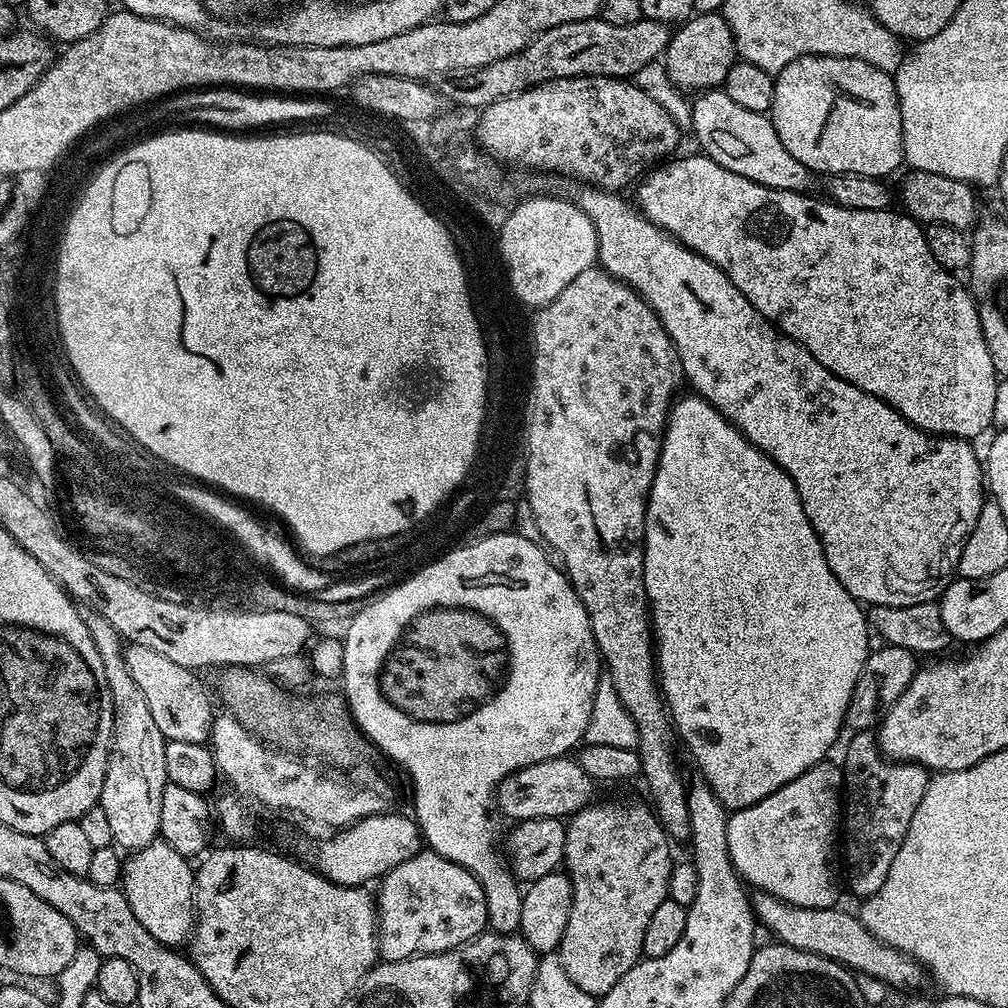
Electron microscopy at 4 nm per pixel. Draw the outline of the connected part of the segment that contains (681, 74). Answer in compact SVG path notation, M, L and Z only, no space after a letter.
M696 12L672 32L672 41L668 43L668 48L664 51L662 62L666 66L666 74L670 74L670 82L676 88L685 94L699 94L719 89L723 85L730 66L734 66L737 59L734 34L726 18L720 12Z

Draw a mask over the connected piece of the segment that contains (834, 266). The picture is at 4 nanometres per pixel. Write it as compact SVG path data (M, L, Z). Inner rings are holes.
M695 155L661 163L653 167L639 181L640 189L637 190L636 196L634 195L634 200L648 220L654 222L654 226L671 234L691 252L696 252L702 258L714 262L714 266L718 266L718 270L722 270L722 274L726 274L726 278L730 278L730 282L734 282L734 286L742 290L742 294L748 299L750 306L754 306L754 310L761 312L785 336L798 342L806 350L810 350L810 354L814 354L814 358L818 358L818 362L822 362L826 370L858 386L858 390L866 390L866 394L874 394L879 400L885 400L895 412L902 414L902 418L906 418L915 428L920 428L923 432L931 432L934 436L959 436L962 440L971 441L972 436L980 436L988 427L990 429L993 427L998 377L994 370L994 362L990 358L990 350L986 350L986 338L982 338L977 301L965 285L964 289L956 281L959 279L953 273L938 266L934 254L930 254L930 246L926 246L924 228L920 221L912 219L900 210L886 208L850 210L824 198L815 200L815 195L812 194L774 190L770 186L750 182L750 178L742 178L734 174L734 170L726 170L718 166L718 162L714 162L709 156Z

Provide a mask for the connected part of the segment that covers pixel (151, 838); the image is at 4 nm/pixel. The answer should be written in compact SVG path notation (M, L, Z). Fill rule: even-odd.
M91 610L83 613L86 630L94 640L112 698L112 749L106 762L106 778L102 782L102 794L98 807L106 812L113 835L112 843L117 849L131 854L150 846L160 836L162 818L162 794L169 783L166 774L166 741L162 730L150 715L150 705L142 690L126 670L124 661L125 641L106 618ZM125 848L125 849L124 849Z

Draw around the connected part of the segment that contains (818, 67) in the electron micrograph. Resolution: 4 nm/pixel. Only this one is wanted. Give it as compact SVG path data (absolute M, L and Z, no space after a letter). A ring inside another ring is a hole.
M799 56L790 66L775 73L774 102L770 119L782 146L813 174L866 174L877 178L888 175L904 164L902 114L898 106L896 81L889 73L861 60L841 56Z

